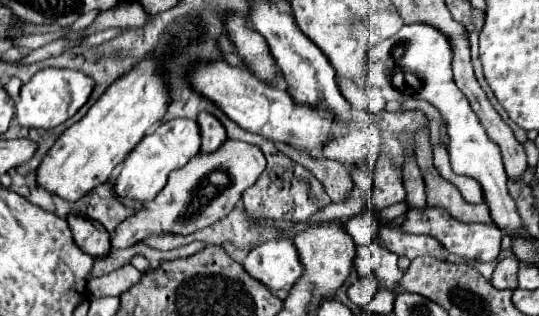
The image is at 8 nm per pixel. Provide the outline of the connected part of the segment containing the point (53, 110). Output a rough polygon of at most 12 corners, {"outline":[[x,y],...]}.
{"outline":[[44,68],[22,86],[16,120],[56,128],[86,104],[86,74]]}

